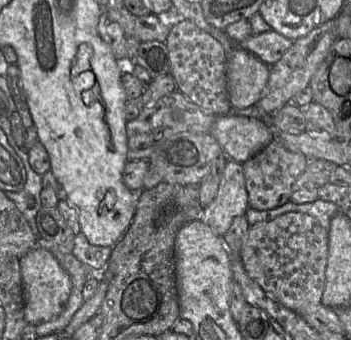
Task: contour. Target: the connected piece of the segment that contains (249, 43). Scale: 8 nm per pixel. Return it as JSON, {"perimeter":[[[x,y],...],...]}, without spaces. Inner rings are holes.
{"perimeter":[[[271,29],[261,34],[250,35],[245,40],[234,43],[253,53],[271,67],[292,46],[293,41]]]}

